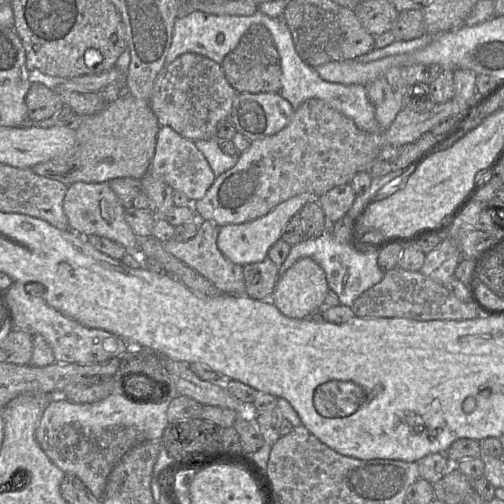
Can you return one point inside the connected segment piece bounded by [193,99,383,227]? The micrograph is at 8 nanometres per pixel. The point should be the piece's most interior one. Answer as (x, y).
(319, 149)

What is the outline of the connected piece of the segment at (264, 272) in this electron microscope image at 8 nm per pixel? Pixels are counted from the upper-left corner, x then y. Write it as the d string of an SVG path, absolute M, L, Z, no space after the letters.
M266 257L243 266L245 294L257 300L270 300L279 281L279 266Z

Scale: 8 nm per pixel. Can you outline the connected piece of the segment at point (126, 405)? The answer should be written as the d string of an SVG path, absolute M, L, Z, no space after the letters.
M132 392L134 399L111 393L107 398L88 404L75 404L61 396L53 396L39 421L36 440L52 462L66 474L76 475L96 498L102 498L108 477L119 460L132 447L145 441L160 441L168 425L167 409L173 397L163 401L138 401L138 393Z

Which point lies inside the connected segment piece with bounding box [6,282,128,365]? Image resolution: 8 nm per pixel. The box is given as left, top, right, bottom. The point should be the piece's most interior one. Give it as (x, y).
(72, 343)

